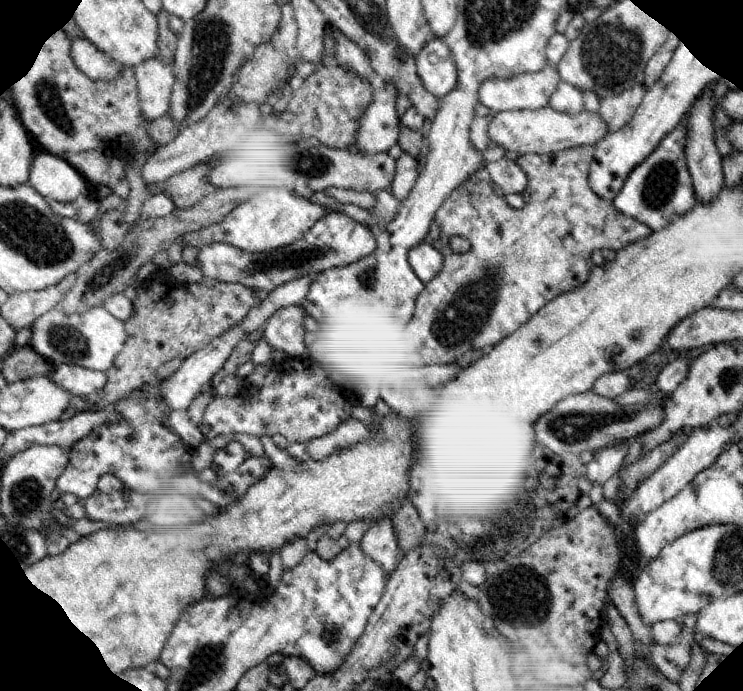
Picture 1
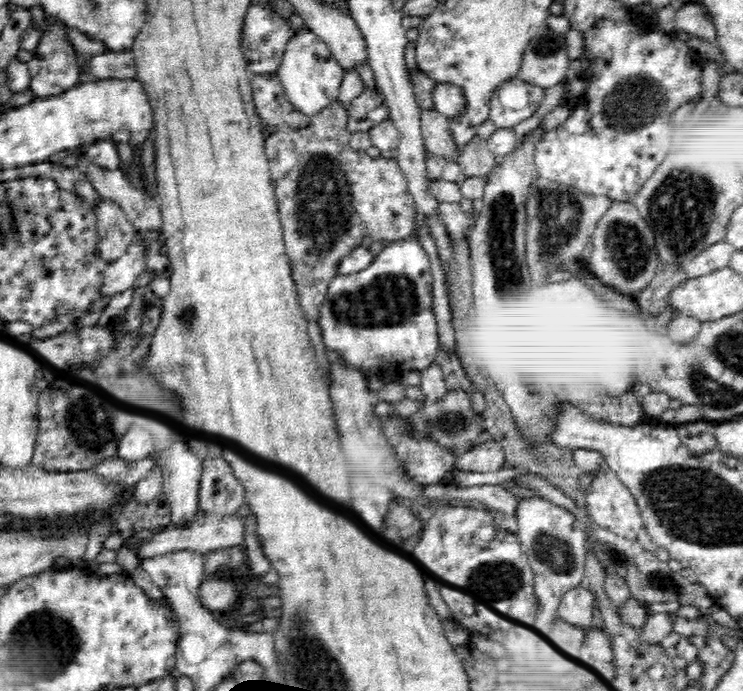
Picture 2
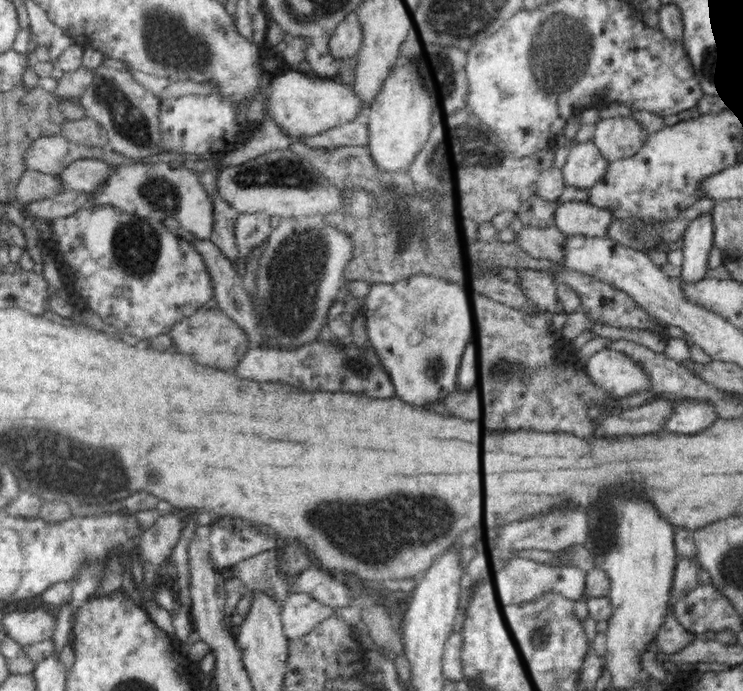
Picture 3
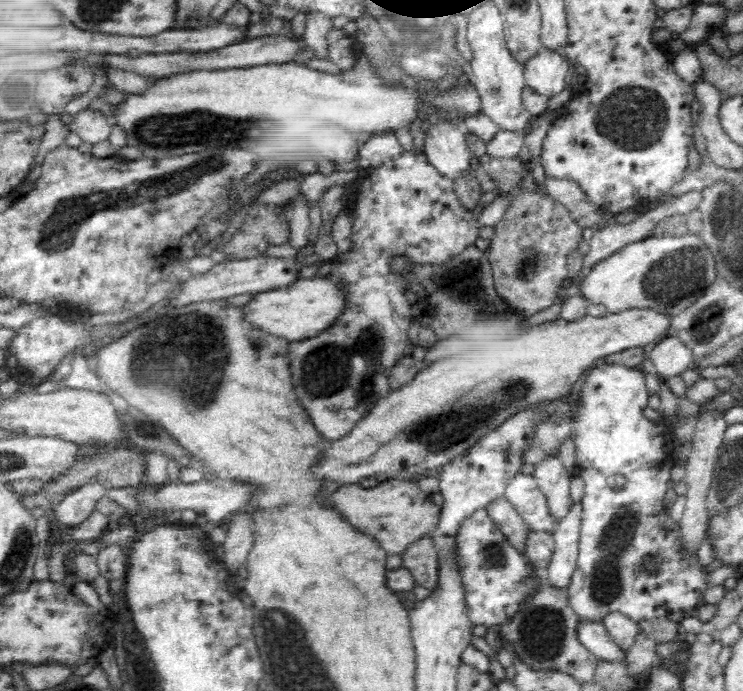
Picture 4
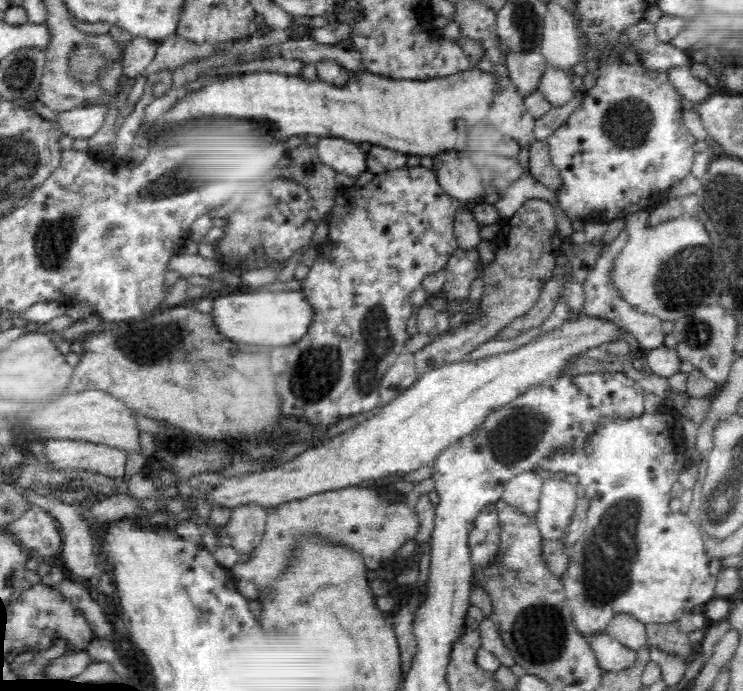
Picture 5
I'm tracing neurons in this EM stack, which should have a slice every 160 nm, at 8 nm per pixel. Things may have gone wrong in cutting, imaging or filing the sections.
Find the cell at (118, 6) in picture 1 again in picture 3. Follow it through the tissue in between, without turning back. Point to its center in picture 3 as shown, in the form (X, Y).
(384, 22)

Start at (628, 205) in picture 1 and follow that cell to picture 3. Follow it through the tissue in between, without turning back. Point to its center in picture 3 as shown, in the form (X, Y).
(692, 416)

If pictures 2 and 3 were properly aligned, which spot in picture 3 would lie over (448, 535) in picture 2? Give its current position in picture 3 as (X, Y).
(185, 289)

